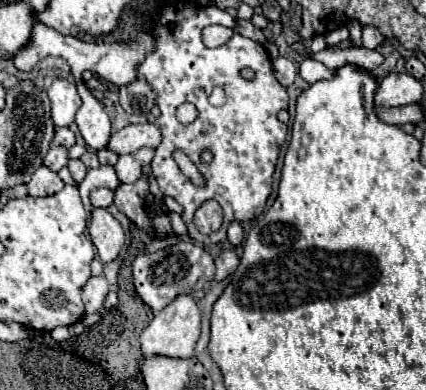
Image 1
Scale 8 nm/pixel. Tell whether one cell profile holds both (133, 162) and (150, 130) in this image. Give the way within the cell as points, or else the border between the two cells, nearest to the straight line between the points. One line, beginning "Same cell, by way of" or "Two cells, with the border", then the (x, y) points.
Two cells, with the border (119, 156), (133, 153), (135, 151), (138, 151), (139, 149), (142, 149), (143, 147), (155, 148)

